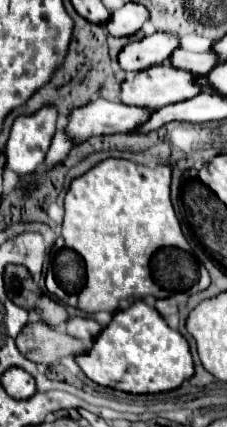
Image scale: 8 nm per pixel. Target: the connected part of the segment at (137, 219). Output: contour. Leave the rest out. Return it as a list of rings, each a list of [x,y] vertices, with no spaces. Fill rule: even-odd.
[[[107,158],[103,162],[99,162],[97,166],[93,166],[87,174],[75,178],[71,182],[71,188],[65,196],[65,218],[63,218],[63,226],[61,226],[61,240],[63,240],[63,248],[57,250],[57,258],[53,258],[53,276],[55,276],[55,282],[59,286],[57,292],[53,292],[61,302],[73,306],[73,308],[79,308],[87,314],[95,314],[95,312],[101,312],[101,310],[107,310],[107,312],[117,312],[121,302],[123,300],[129,300],[129,298],[145,299],[146,303],[150,306],[154,306],[156,300],[165,298],[171,295],[171,292],[161,288],[152,277],[150,268],[151,256],[157,252],[160,248],[173,247],[179,248],[183,251],[192,253],[192,246],[186,236],[183,236],[181,232],[181,226],[179,226],[179,220],[175,216],[175,210],[173,210],[173,204],[171,204],[171,196],[169,196],[169,186],[171,186],[171,168],[169,166],[157,166],[157,168],[147,168],[147,166],[141,166],[141,164],[135,164],[135,162],[129,162],[129,160],[119,160],[119,158]]]

